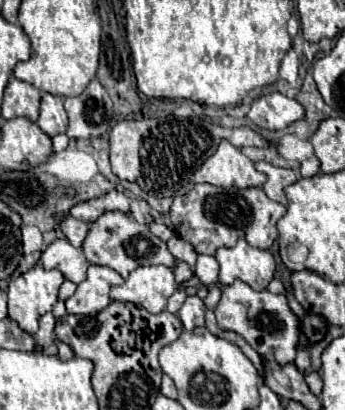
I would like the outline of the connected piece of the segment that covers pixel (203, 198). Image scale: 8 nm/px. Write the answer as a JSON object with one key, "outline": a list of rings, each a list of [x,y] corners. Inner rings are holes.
{"outline":[[[196,184],[188,194],[174,198],[170,222],[178,236],[188,240],[198,254],[216,254],[222,246],[234,246],[238,238],[246,238],[256,248],[270,248],[276,238],[276,222],[286,214],[286,206],[270,200],[262,188],[214,188]]]}

